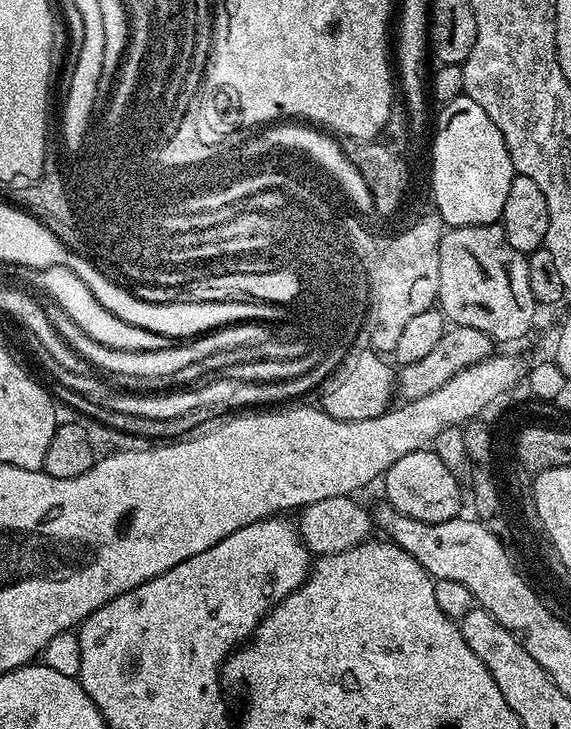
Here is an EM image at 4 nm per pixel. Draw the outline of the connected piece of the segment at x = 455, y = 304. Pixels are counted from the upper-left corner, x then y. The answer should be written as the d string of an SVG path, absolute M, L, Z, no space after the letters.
M499 223L479 224L465 228L448 228L440 240L438 254L438 297L439 311L457 328L482 330L493 341L523 341L534 328L532 319L536 316L538 305L534 294L530 294L528 262L525 253L514 250L506 242L506 234Z

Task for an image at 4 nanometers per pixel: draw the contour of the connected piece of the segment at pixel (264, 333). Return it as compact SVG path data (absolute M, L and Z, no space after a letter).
M45 295L42 300L42 307L49 319L50 326L68 343L78 355L82 356L90 365L104 364L104 368L108 372L120 372L121 377L133 376L135 373L145 373L148 376L152 374L174 374L174 370L182 370L184 364L190 362L202 362L202 358L206 358L215 352L221 352L227 348L234 346L242 346L243 344L261 344L264 340L269 339L270 332L265 325L260 322L245 322L243 324L229 324L222 328L217 328L210 332L205 332L195 338L189 338L183 342L171 342L166 346L166 350L134 350L133 348L117 348L115 345L106 345L103 341L95 341L94 337L86 330L82 330L82 326L78 326L78 322L74 322L74 318L70 318L70 313L62 310L62 306L58 306L58 302L54 298Z

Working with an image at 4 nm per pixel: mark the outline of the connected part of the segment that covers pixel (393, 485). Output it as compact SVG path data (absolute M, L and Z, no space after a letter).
M428 448L406 454L406 458L398 458L394 466L385 470L382 477L383 484L383 499L402 514L410 514L410 518L418 518L422 522L433 524L454 520L461 515L460 481L447 469L446 462Z

